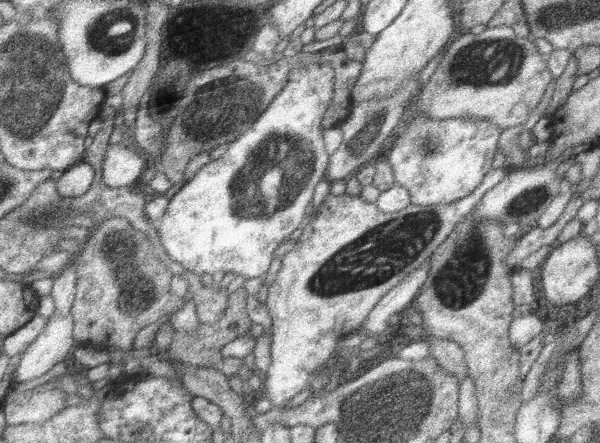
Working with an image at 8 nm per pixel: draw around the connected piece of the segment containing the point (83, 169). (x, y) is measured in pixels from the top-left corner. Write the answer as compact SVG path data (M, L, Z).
M81 162L79 166L73 166L71 170L57 176L57 188L63 198L83 198L85 194L91 194L91 188L97 180L97 172L93 164Z

